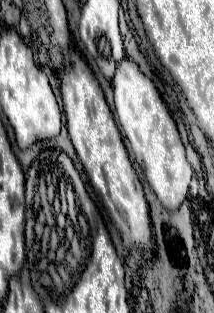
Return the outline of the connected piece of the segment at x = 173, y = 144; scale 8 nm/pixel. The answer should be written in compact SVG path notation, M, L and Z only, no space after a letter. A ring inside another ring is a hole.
M123 59L117 65L117 71L111 83L113 83L113 95L115 95L115 115L131 145L135 161L139 163L147 183L151 185L153 193L163 203L163 207L169 211L179 209L179 205L187 197L193 169L185 157L185 147L181 143L177 125L167 105L163 103L153 81L145 77L139 71L139 67L129 59Z

